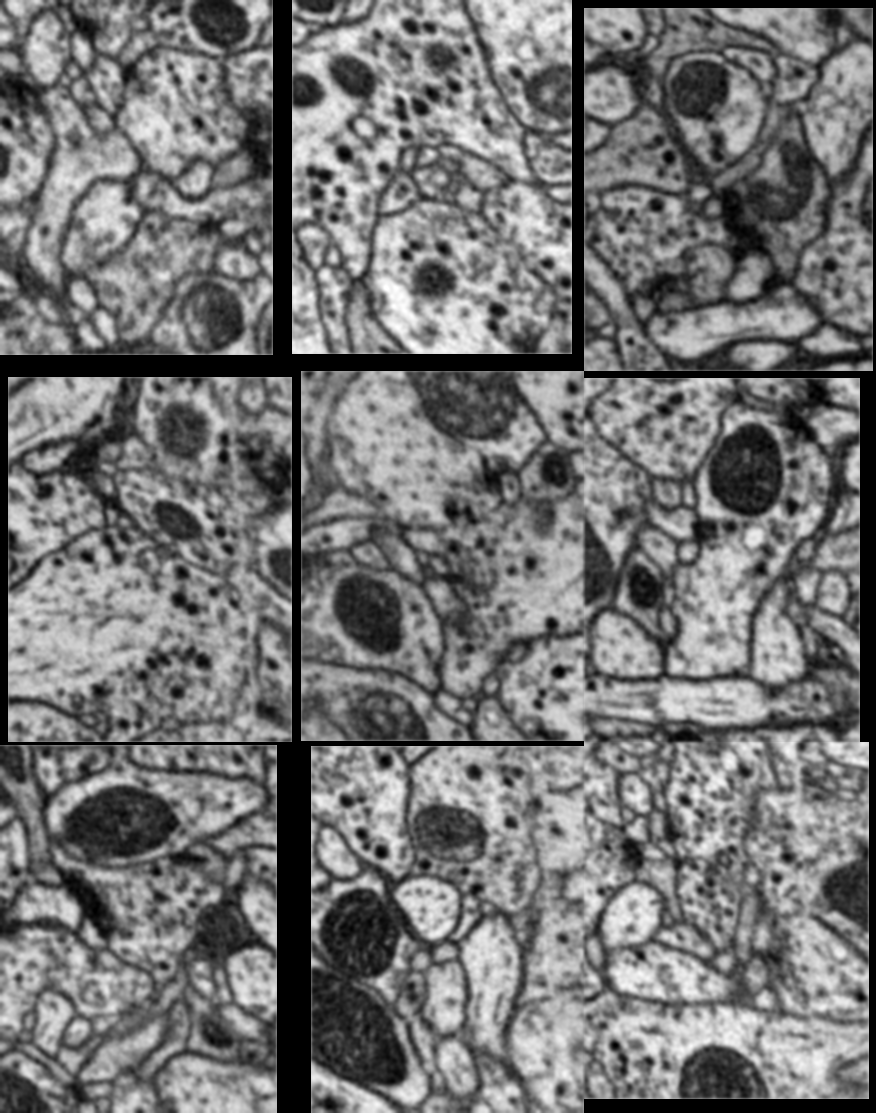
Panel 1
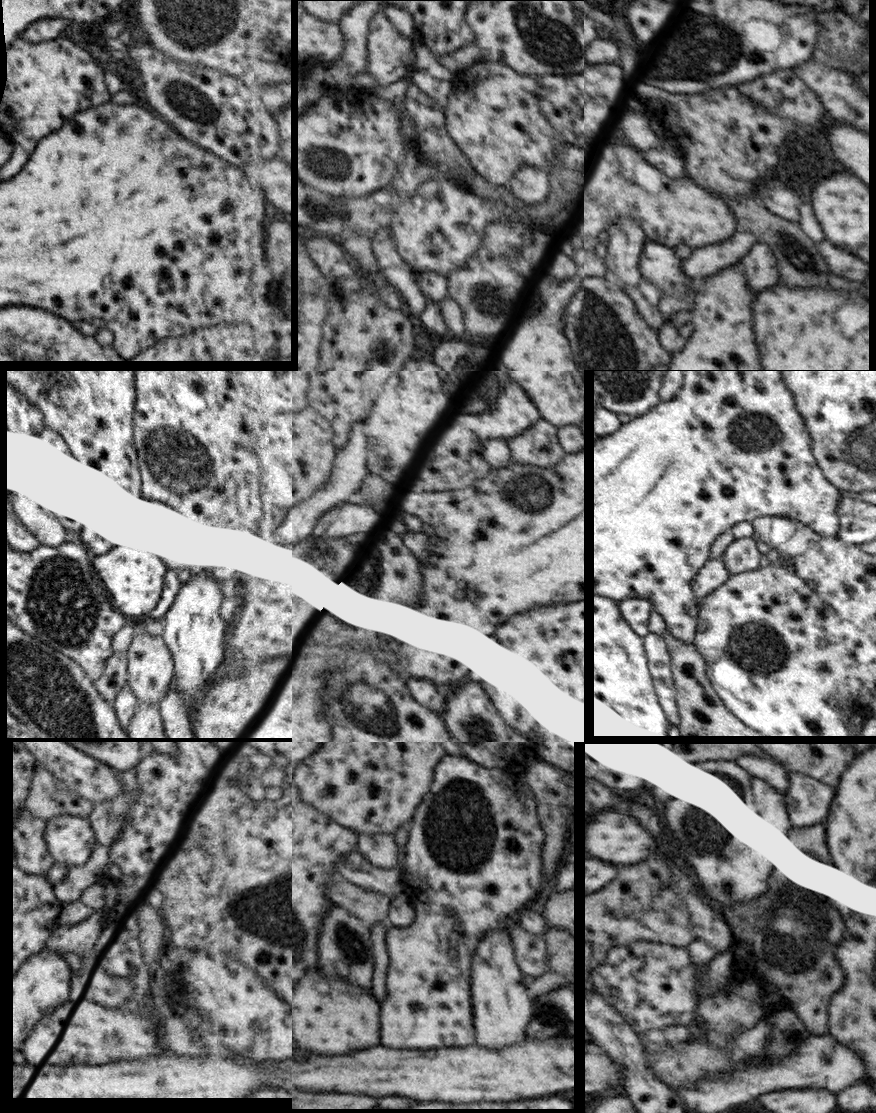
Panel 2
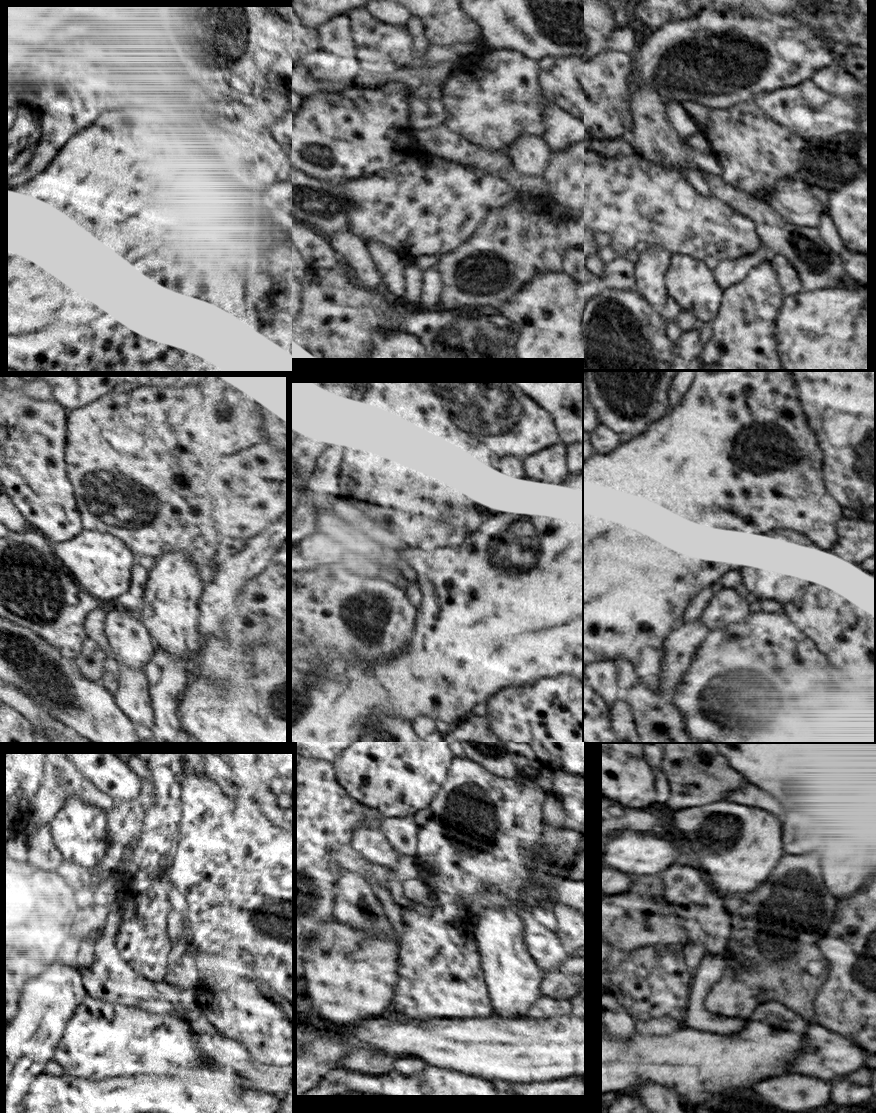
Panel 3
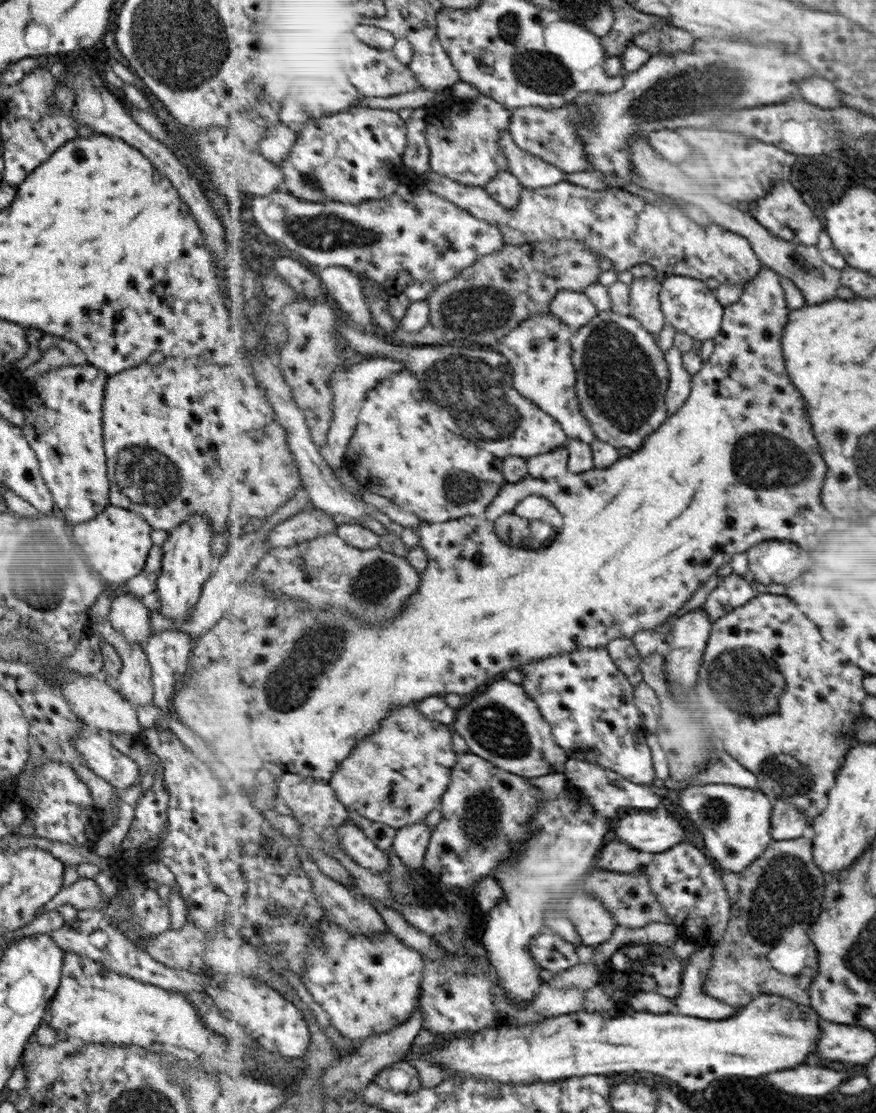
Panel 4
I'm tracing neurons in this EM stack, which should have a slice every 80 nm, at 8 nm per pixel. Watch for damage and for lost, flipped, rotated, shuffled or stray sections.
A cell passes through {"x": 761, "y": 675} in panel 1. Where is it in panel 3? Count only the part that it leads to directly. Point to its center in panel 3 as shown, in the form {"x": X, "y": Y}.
{"x": 514, "y": 976}

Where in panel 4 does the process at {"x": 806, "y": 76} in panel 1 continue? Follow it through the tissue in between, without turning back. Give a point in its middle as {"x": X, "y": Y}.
{"x": 789, "y": 823}

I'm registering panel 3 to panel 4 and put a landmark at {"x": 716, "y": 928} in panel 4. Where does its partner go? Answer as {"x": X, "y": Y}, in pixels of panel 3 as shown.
{"x": 720, "y": 943}

